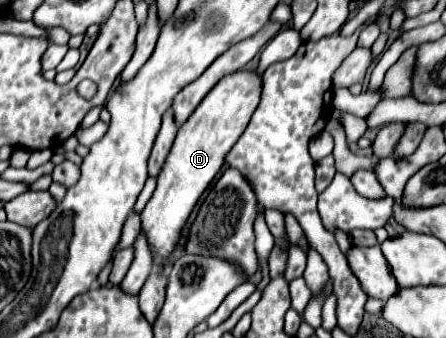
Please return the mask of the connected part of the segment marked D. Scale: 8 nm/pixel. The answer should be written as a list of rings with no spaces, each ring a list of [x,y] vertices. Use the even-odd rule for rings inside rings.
[[[239,69],[227,73],[197,105],[193,115],[179,127],[171,153],[157,177],[157,189],[141,213],[143,229],[149,233],[149,243],[159,257],[167,257],[179,241],[181,229],[189,219],[197,199],[223,169],[225,155],[243,135],[255,113],[263,91],[263,77],[257,69]]]

